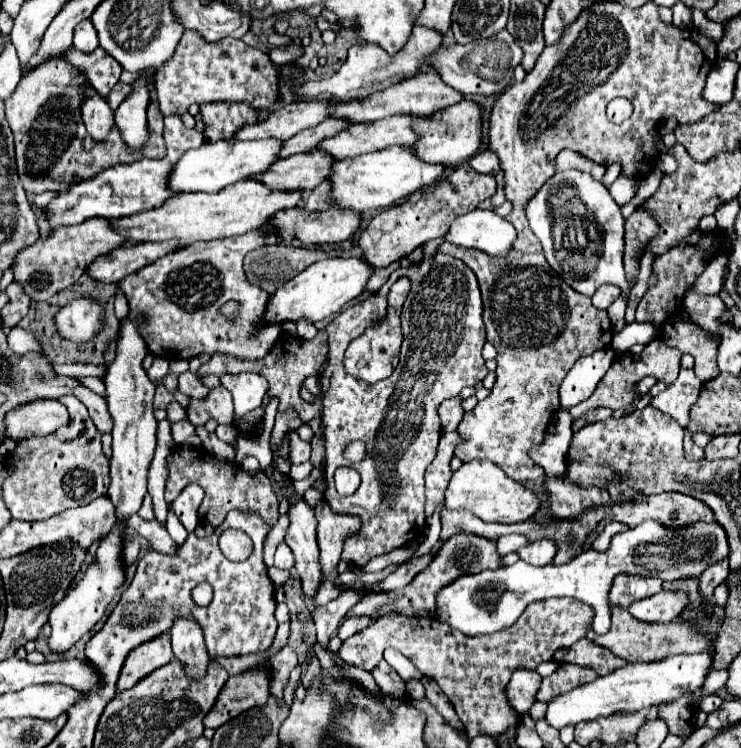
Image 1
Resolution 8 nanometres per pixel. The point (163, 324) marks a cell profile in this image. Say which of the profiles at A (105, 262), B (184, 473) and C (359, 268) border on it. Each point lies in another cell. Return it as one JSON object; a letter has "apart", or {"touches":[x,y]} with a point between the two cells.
{"A":{"touches":[146,265]},"B":"apart","C":{"touches":[265,307]}}

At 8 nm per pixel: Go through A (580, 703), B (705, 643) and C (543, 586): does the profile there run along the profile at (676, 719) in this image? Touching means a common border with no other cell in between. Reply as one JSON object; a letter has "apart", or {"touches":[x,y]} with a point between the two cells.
{"A":{"touches":[675,699]},"B":"apart","C":"apart"}

